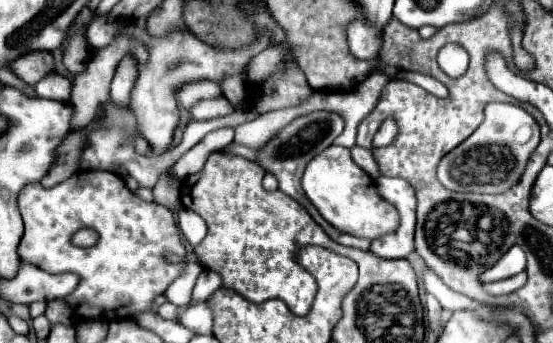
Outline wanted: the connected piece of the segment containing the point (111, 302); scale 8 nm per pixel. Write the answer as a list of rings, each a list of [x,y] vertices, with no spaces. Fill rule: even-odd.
[[[77,172],[75,178],[71,176],[69,180],[49,190],[43,188],[41,184],[31,184],[19,194],[19,210],[25,222],[25,234],[19,244],[21,258],[50,274],[72,272],[79,276],[77,290],[67,298],[69,304],[87,302],[91,306],[97,306],[99,310],[123,308],[125,316],[135,316],[137,312],[151,310],[153,298],[163,294],[185,266],[185,262],[171,264],[165,258],[167,252],[179,256],[187,254],[171,210],[137,198],[125,186],[123,178],[113,172]],[[83,226],[95,228],[99,232],[99,242],[91,248],[77,248],[69,242],[71,234]]]

